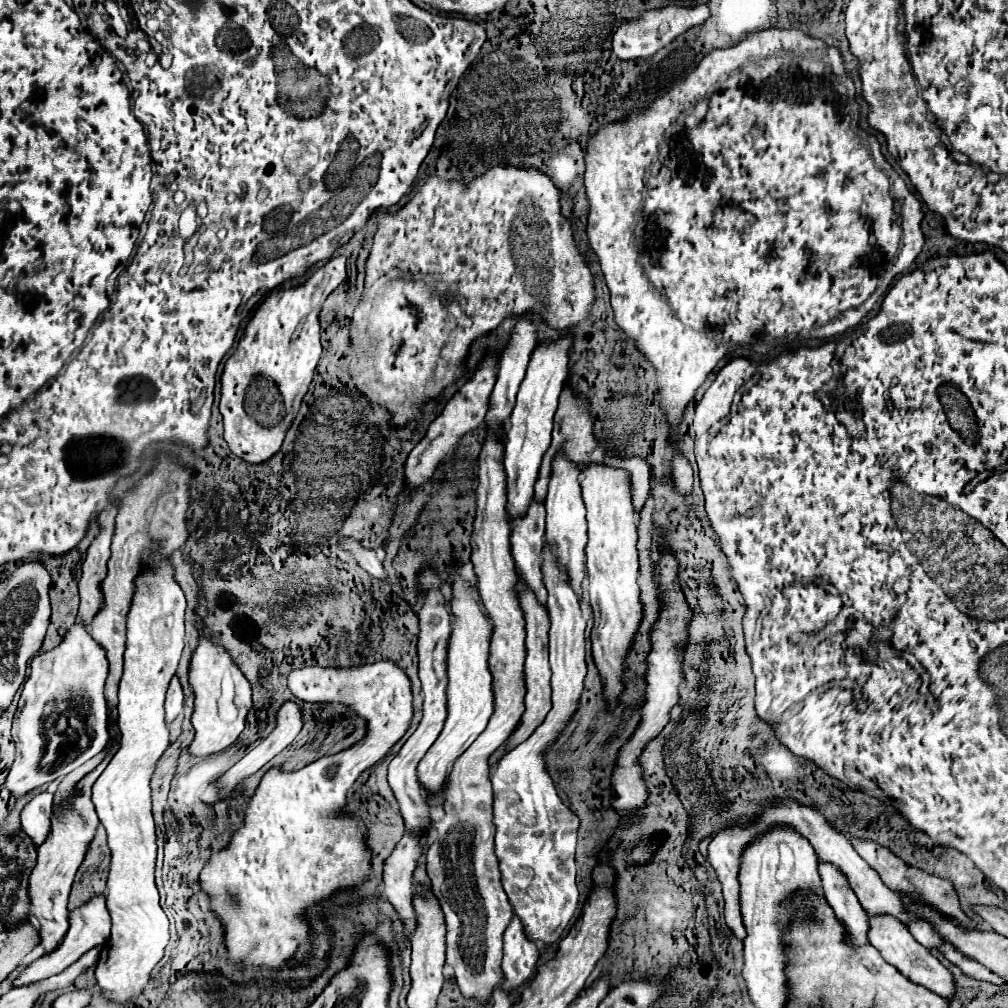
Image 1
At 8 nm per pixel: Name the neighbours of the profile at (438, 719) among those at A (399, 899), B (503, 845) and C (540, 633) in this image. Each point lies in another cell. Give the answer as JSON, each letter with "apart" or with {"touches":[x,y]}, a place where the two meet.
{"A":{"touches":[416,835]},"B":"apart","C":"apart"}

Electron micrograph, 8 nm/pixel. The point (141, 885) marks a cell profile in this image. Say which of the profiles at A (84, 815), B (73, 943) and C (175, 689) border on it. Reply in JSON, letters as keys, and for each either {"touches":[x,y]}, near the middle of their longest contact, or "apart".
{"A":{"touches":[95,780]},"B":{"touches":[109,917]},"C":{"touches":[164,698]}}

